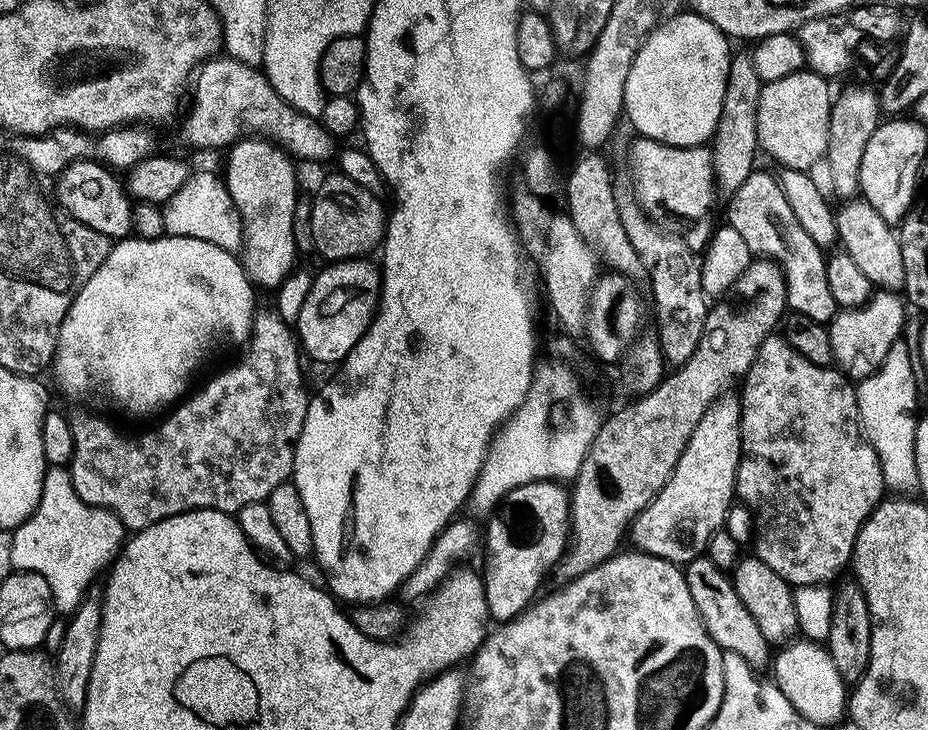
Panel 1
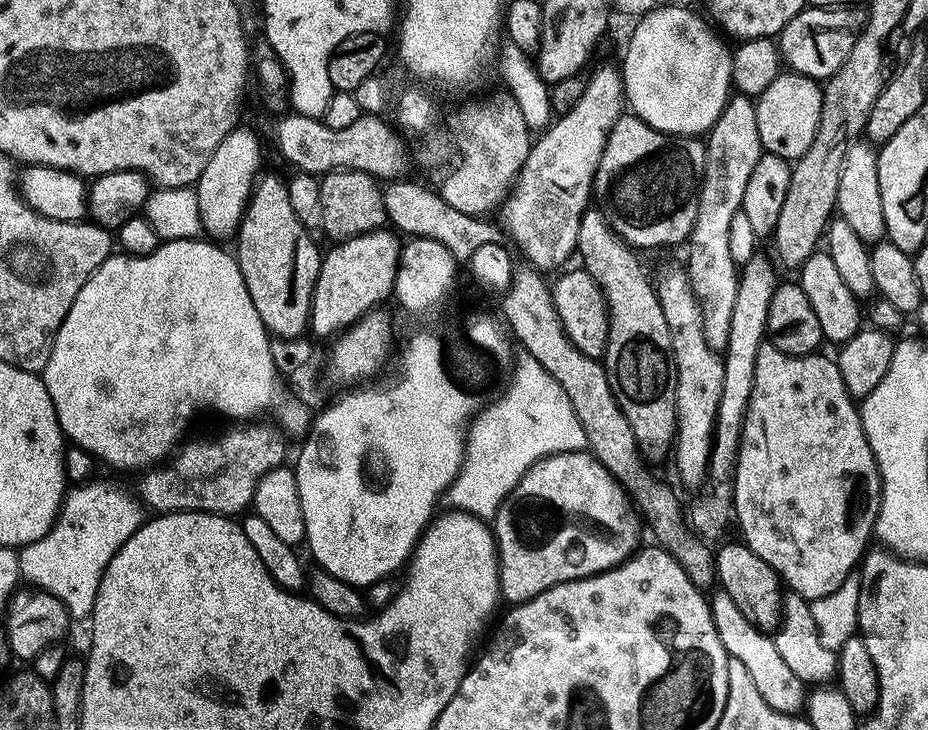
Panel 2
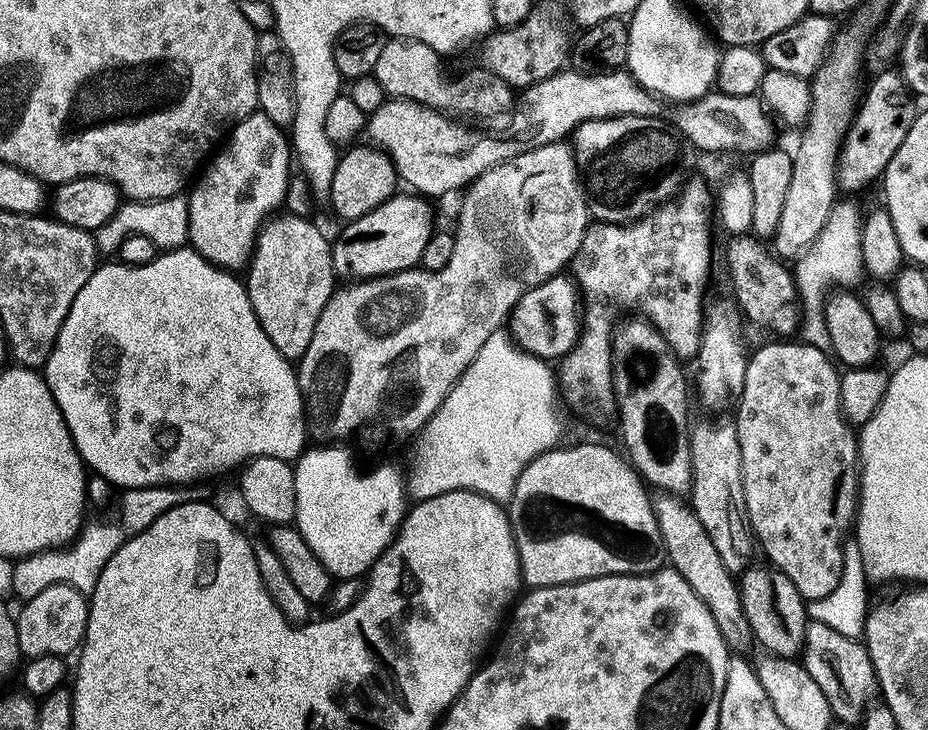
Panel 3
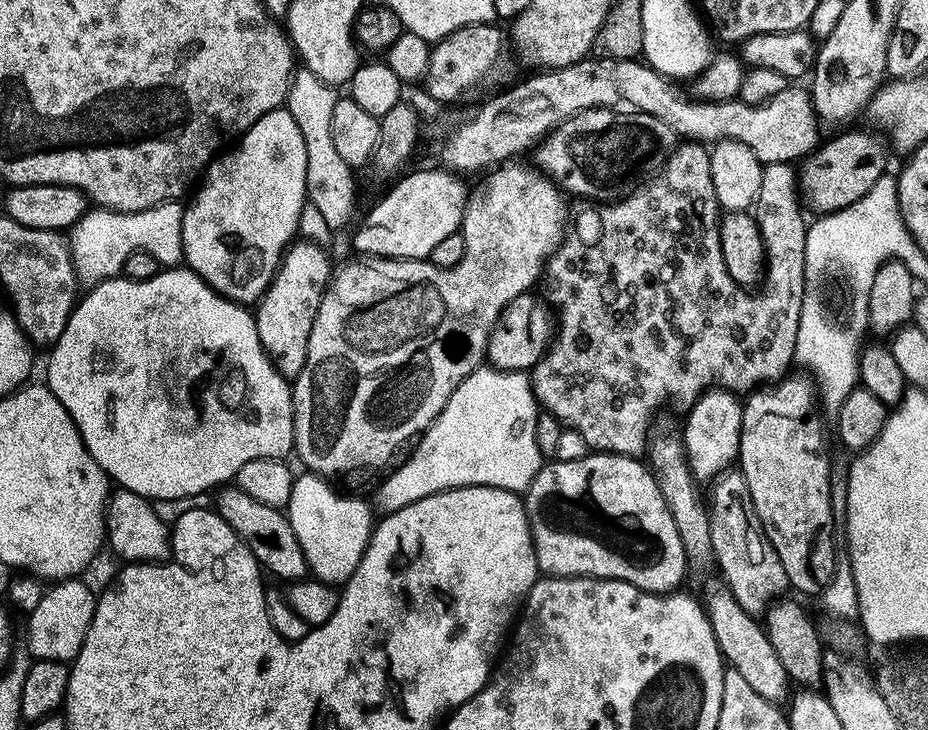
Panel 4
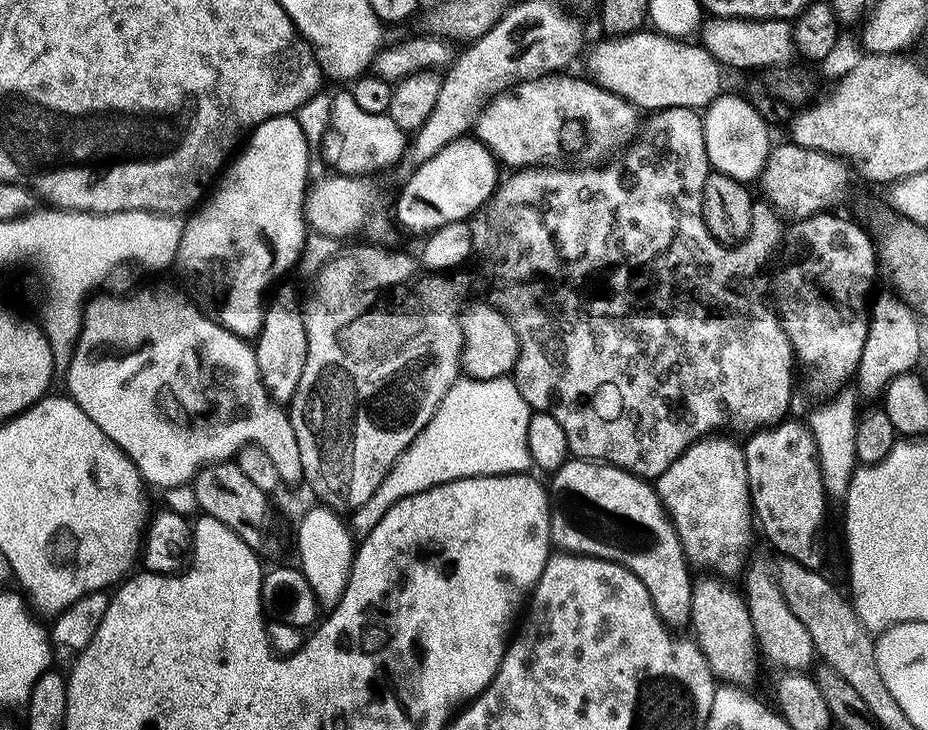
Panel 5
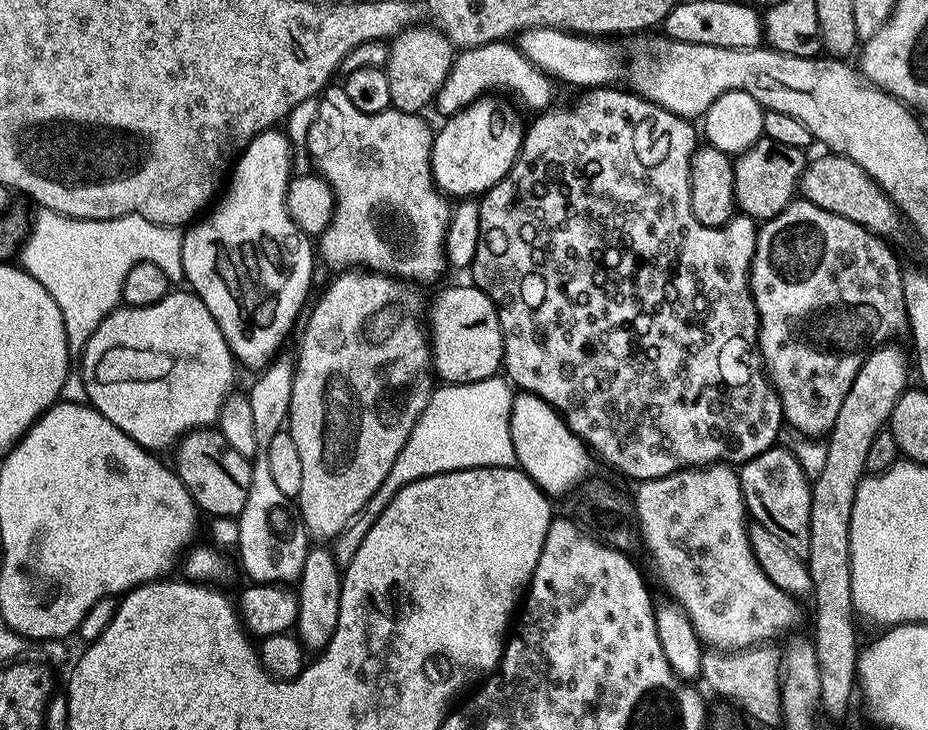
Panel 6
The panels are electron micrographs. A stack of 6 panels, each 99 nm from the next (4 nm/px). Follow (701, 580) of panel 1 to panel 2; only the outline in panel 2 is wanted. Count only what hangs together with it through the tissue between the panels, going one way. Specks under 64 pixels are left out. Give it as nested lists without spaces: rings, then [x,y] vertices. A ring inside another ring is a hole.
[[[716,590],[716,593],[710,596],[710,607],[714,630],[718,630],[722,646],[729,656],[738,658],[738,662],[746,666],[746,674],[750,674],[758,694],[762,694],[762,698],[766,698],[766,702],[774,710],[789,714],[799,713],[802,708],[802,681],[794,674],[794,670],[790,670],[790,666],[786,666],[782,654],[778,654],[775,639],[769,633],[753,627],[749,619],[738,610],[737,603],[723,590]]]

